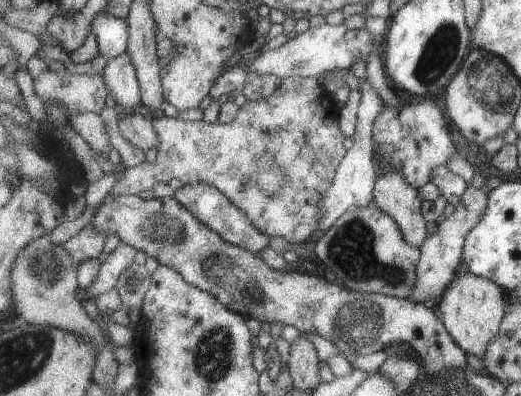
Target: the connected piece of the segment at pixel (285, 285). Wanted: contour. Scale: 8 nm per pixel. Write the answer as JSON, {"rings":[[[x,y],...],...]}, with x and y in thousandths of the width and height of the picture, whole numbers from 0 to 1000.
{"rings":[[[207,487],[188,518],[177,568],[203,598],[223,593],[230,614],[280,639],[305,669],[338,679],[357,715],[411,745],[441,785],[486,803],[503,826],[539,816],[576,831],[580,843],[612,846],[666,902],[710,896],[749,866],[783,866],[814,909],[814,949],[841,947],[852,932],[902,932],[894,886],[862,841],[839,775],[825,780],[783,753],[656,730],[649,712],[630,715],[591,689],[530,684],[499,644],[426,604],[336,500],[276,505],[265,492]]]}

